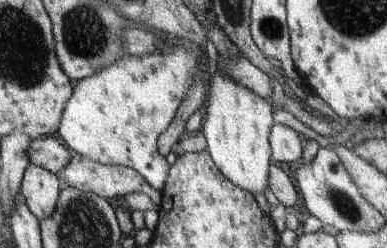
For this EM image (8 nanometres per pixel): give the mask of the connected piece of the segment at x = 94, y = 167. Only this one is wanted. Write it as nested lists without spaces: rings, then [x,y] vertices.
[[[76,152],[68,166],[62,170],[64,179],[77,189],[84,192],[93,192],[99,194],[102,198],[116,198],[116,196],[127,197],[134,193],[143,193],[152,198],[154,204],[160,206],[162,194],[154,189],[144,178],[144,175],[135,168],[127,166],[103,165],[101,162],[92,160]]]

